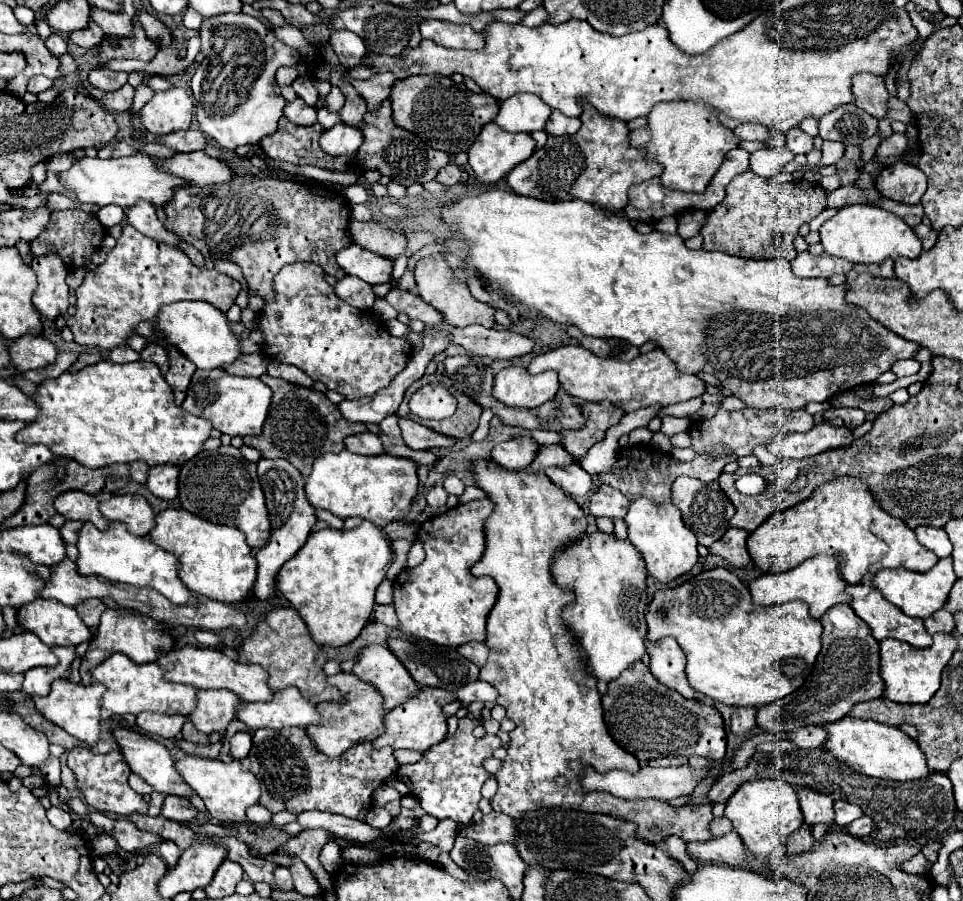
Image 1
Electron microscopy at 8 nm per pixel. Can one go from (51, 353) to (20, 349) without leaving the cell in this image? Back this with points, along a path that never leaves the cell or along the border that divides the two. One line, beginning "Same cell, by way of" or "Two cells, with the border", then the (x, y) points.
Same cell, by way of (35, 348)

